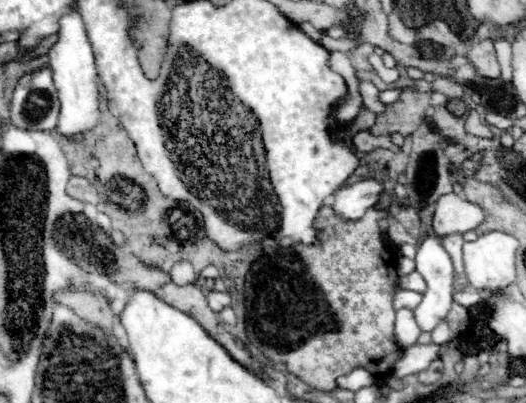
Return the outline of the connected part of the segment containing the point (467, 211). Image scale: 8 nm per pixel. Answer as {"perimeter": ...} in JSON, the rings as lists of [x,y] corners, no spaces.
{"perimeter":[[[449,193],[437,199],[437,209],[433,215],[433,231],[443,233],[465,233],[475,229],[483,221],[483,211],[457,195]]]}

